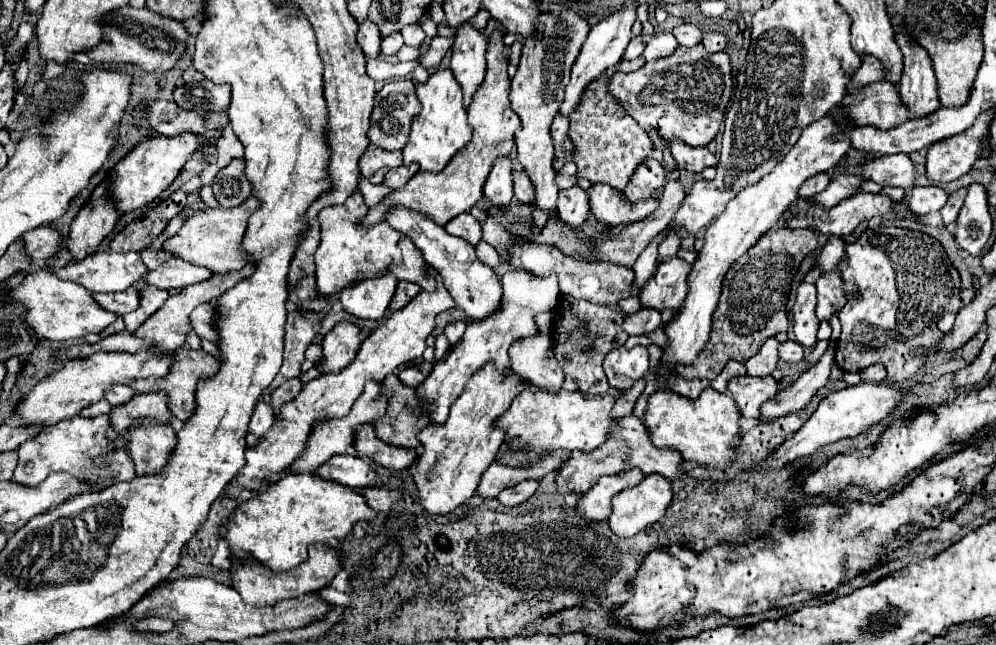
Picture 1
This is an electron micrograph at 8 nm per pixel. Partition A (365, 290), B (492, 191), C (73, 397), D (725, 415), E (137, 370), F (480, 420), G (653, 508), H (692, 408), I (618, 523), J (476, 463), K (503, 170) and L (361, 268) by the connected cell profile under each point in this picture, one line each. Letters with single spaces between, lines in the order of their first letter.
A
B K
C E
D H
F J
G I
L

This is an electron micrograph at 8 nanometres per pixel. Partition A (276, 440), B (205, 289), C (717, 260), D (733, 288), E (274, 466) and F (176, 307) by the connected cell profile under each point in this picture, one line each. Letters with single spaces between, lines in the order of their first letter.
A E
B F
C
D

